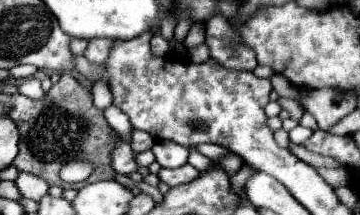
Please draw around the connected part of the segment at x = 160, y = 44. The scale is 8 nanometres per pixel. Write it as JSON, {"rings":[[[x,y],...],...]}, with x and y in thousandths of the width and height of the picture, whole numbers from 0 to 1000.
{"rings":[[[433,153],[428,163],[428,181],[422,181],[422,237],[433,247],[433,256],[467,256],[472,247],[472,228],[478,228],[478,200],[472,191],[461,191],[444,153]]]}

